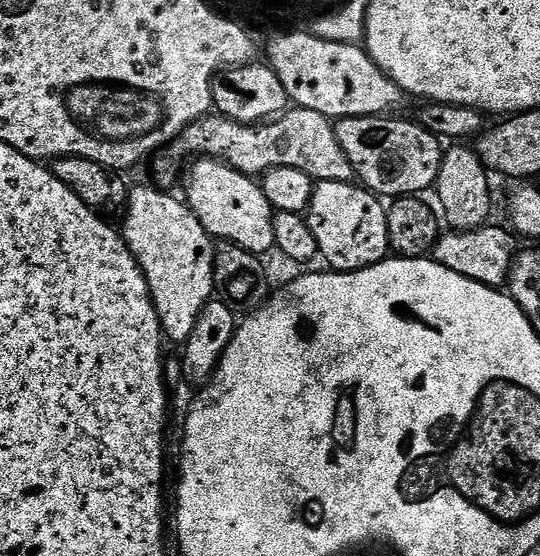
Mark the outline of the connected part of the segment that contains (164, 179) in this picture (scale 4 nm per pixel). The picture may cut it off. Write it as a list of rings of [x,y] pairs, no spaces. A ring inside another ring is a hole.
[[[292,106],[286,113],[254,125],[238,123],[232,119],[224,119],[218,113],[212,113],[189,124],[175,138],[175,142],[170,144],[170,151],[172,160],[159,158],[154,160],[156,161],[154,182],[163,189],[171,189],[174,185],[175,178],[179,175],[179,167],[175,163],[181,162],[186,155],[218,159],[242,175],[252,177],[261,177],[275,167],[288,167],[301,169],[316,181],[349,183],[355,179],[353,165],[349,157],[345,157],[341,141],[337,141],[335,123],[321,113],[313,113],[313,109],[304,107]]]

